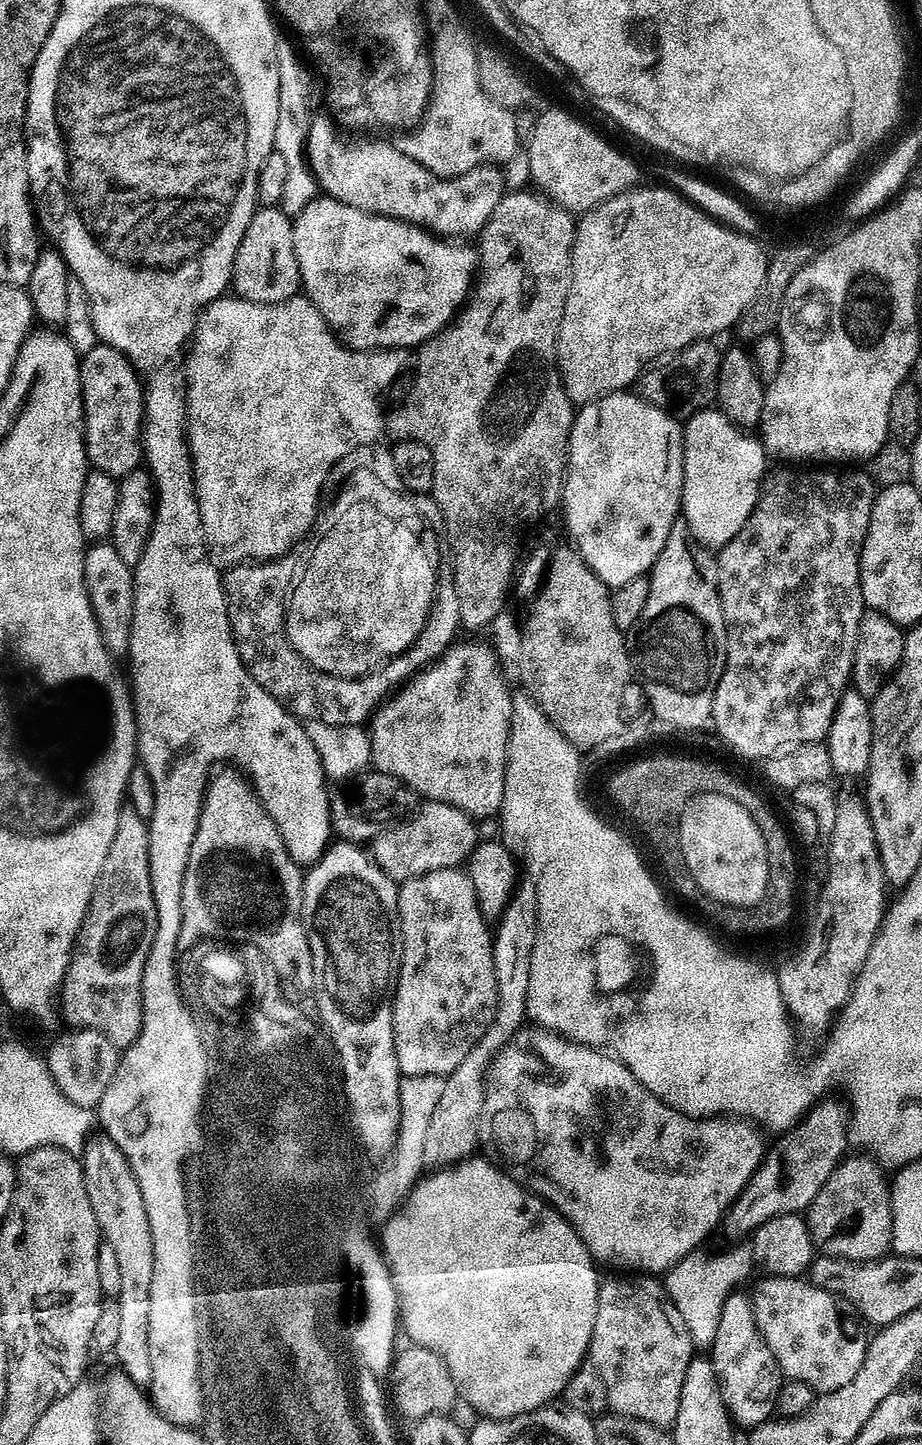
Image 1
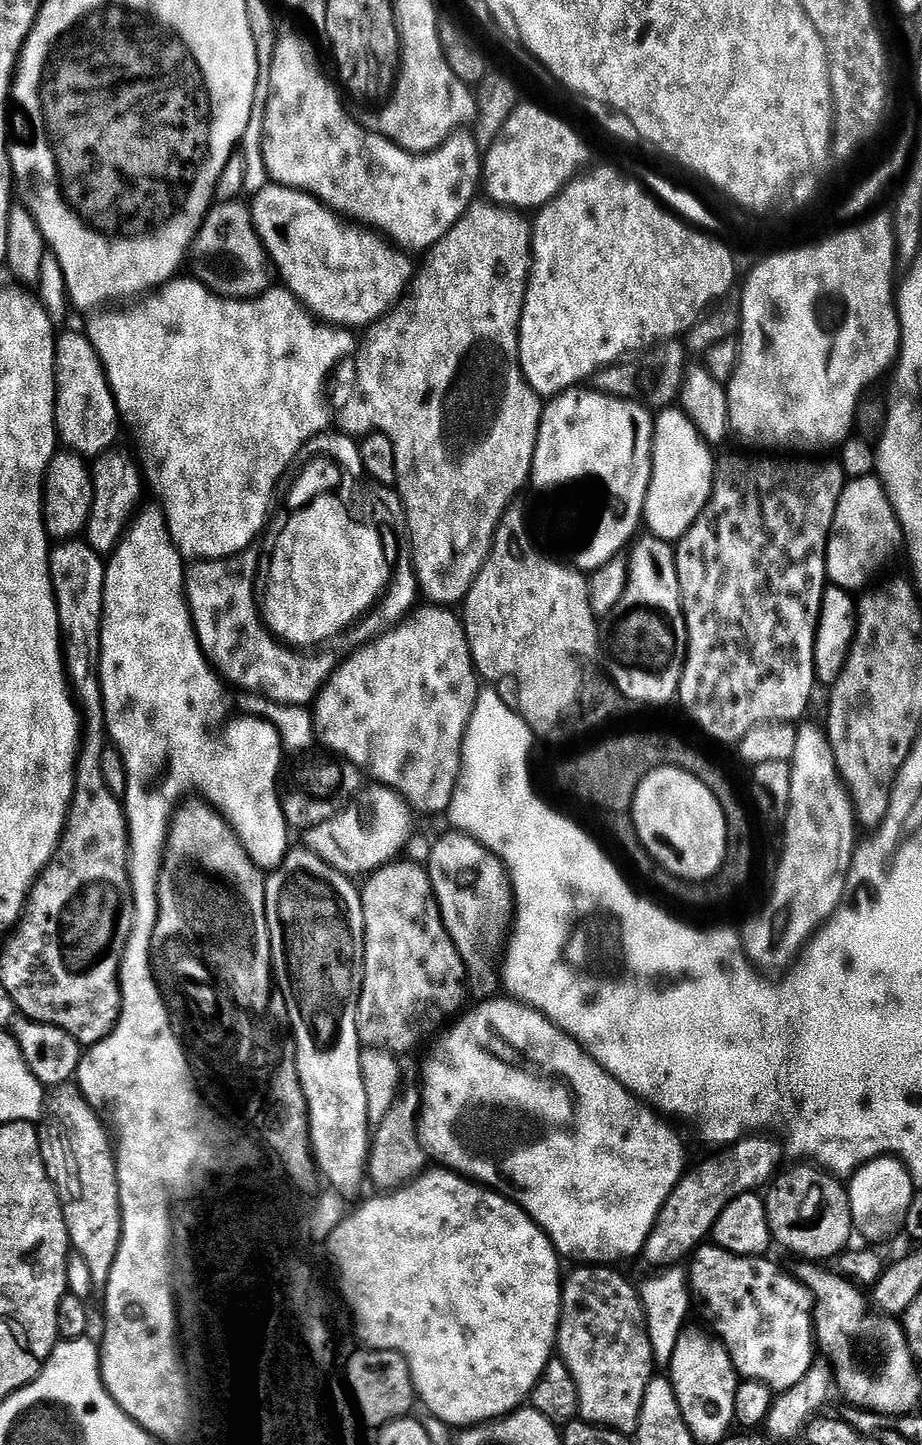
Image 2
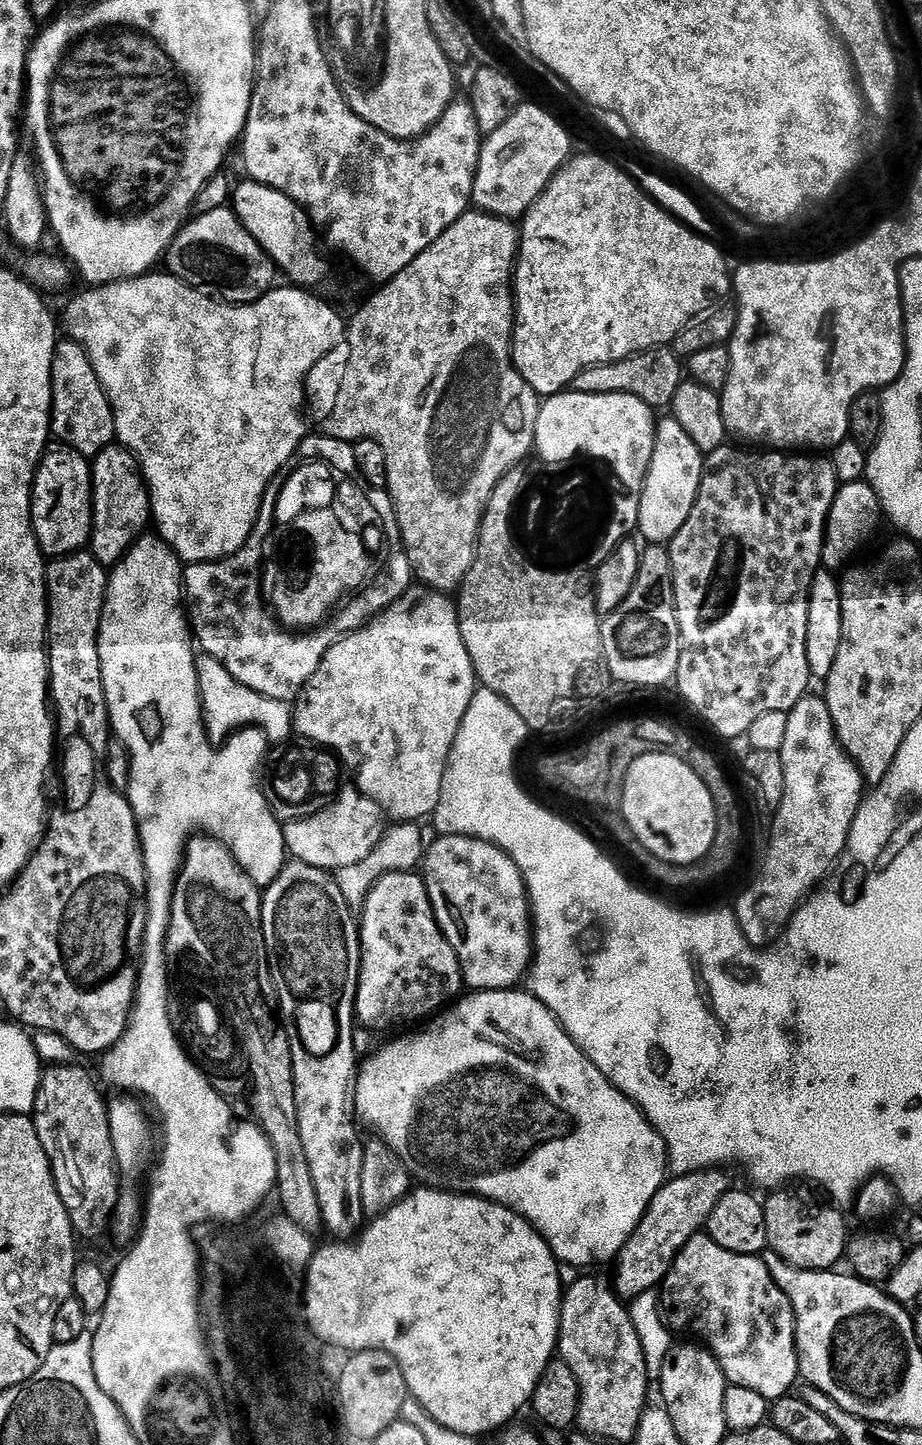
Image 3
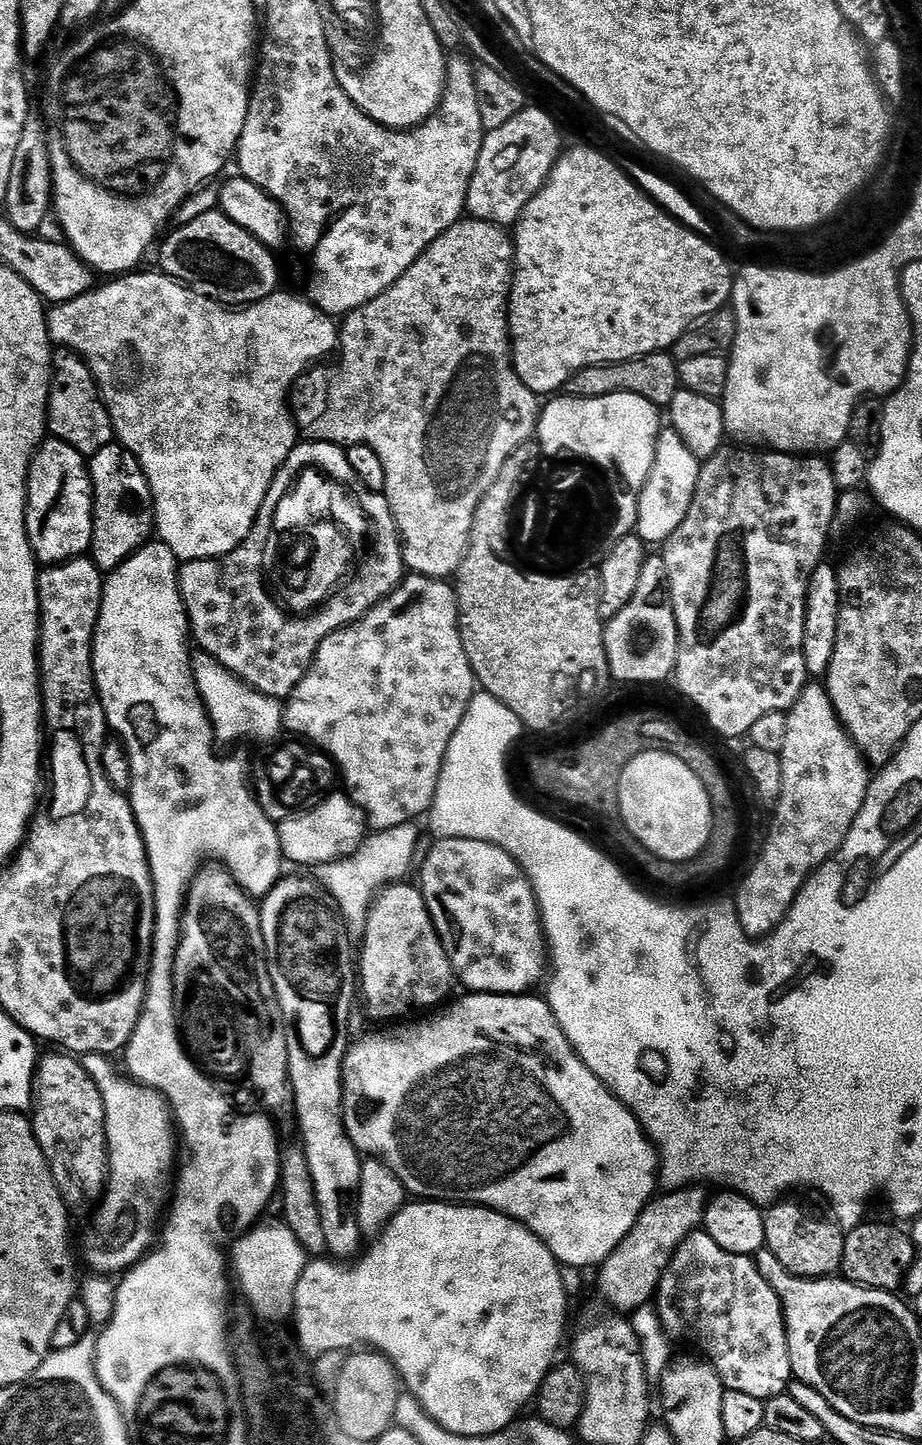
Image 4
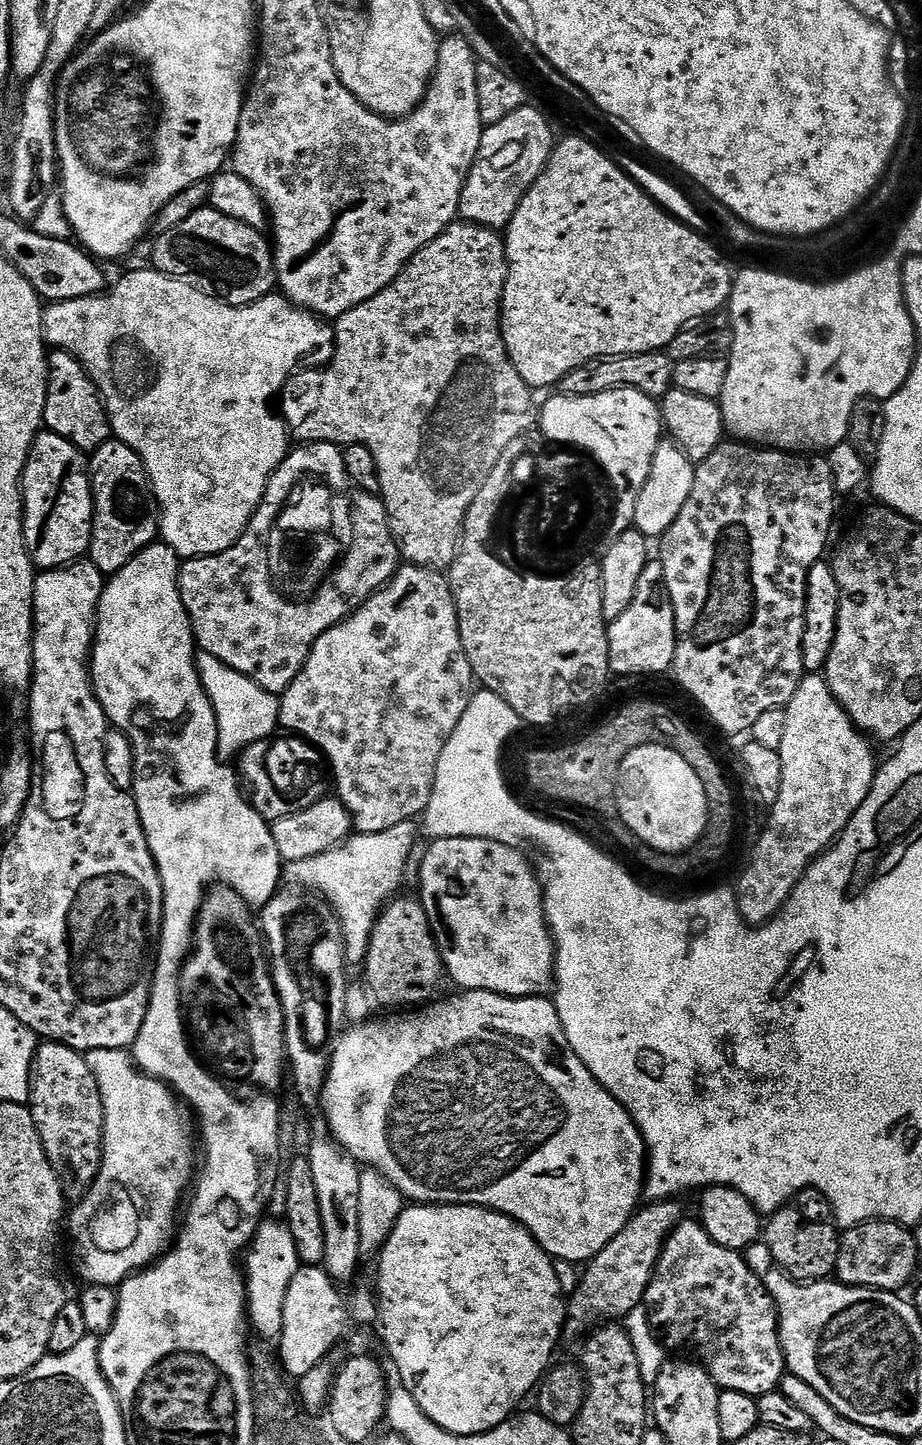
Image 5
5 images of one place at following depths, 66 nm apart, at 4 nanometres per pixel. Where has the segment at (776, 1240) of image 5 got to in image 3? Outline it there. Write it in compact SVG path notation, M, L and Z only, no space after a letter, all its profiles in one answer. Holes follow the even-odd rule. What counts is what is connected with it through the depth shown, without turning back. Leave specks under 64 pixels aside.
M784 1190L771 1193L769 1200L763 1201L766 1218L768 1248L776 1252L790 1266L807 1272L826 1272L837 1267L839 1260L845 1259L850 1231L839 1207L820 1208L817 1212L800 1212L800 1204Z

